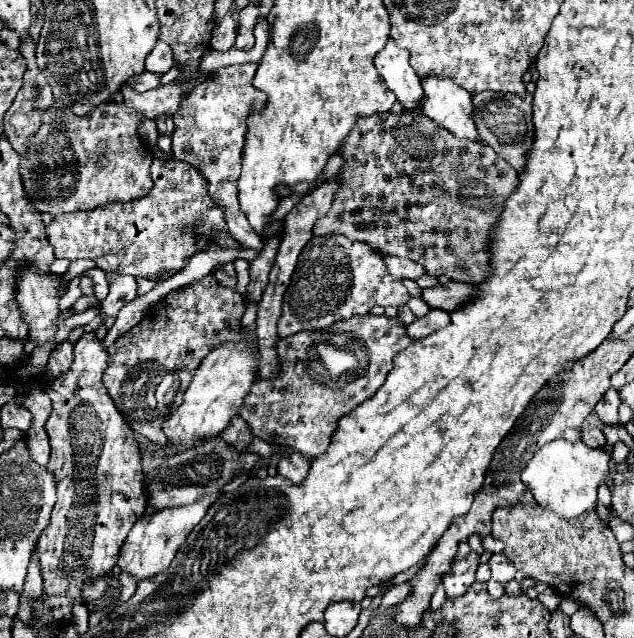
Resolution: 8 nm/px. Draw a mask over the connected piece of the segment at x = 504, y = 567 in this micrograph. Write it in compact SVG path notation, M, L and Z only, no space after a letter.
M497 553L497 555L493 555L491 559L489 559L489 565L491 565L491 575L493 575L493 579L495 581L499 581L499 583L507 583L509 579L513 579L515 577L515 565L511 563L511 559L507 559L507 555L505 553Z

